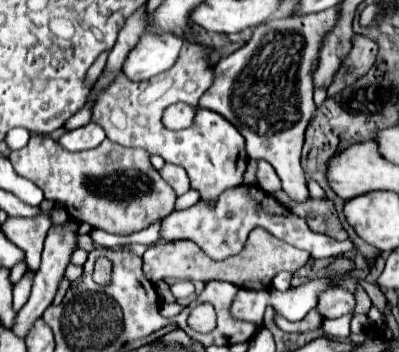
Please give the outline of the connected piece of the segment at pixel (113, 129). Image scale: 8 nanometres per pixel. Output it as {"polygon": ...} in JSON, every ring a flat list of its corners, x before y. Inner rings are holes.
{"polygon":[[185,44,179,60,171,70,145,82,131,82,125,78,125,74,121,74,99,96,91,120,103,126,109,140,131,148,143,148,149,154,159,154,165,162,183,166,189,174,191,186,199,190,201,198,215,200,221,194,221,190,239,186,243,182,247,152,245,152,245,138,231,122,227,122,217,112,197,106,199,98,213,84,213,72,207,66,205,58,201,56,203,50,205,50,203,46,199,48,197,44],[175,102,185,102,197,108,191,128,167,130,163,126,161,122,163,110]]}

